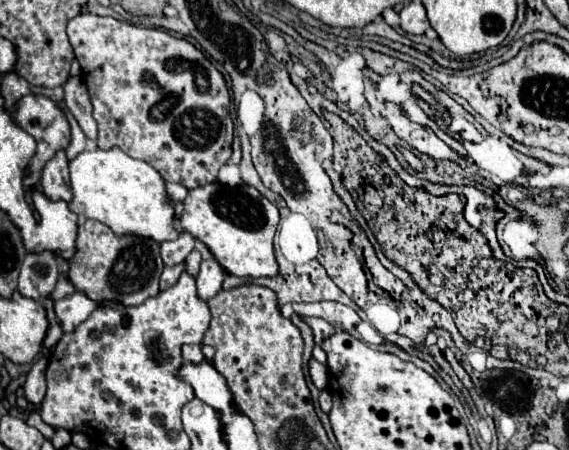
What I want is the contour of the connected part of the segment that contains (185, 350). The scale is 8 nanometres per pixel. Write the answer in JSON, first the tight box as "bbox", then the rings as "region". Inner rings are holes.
{"bbox":[182,345,202,363],"region":[[[182,345],[182,359],[186,363],[200,363],[202,361],[200,345]]]}

